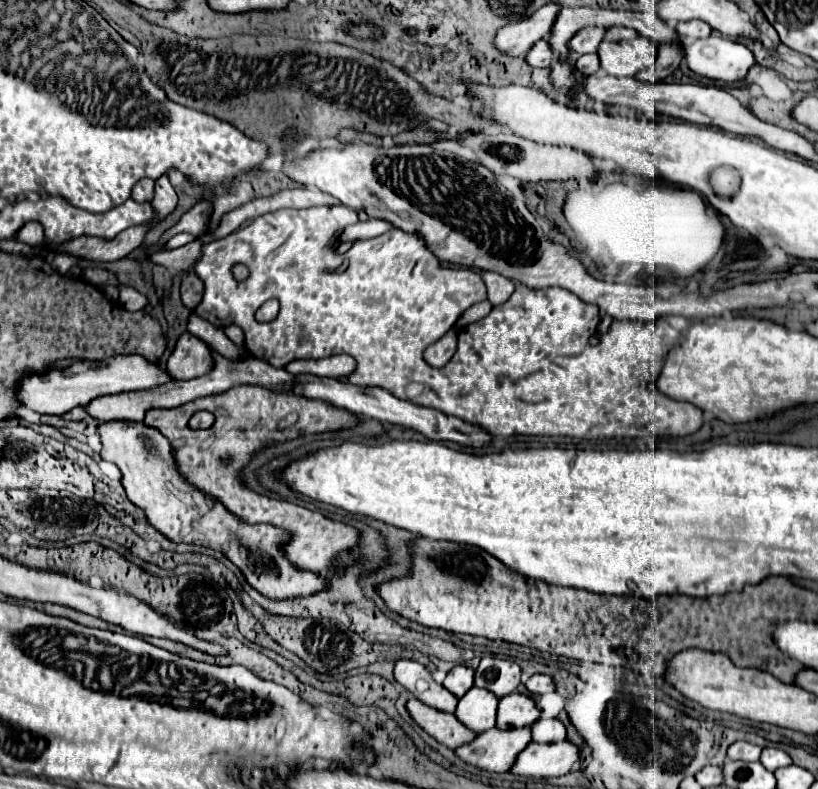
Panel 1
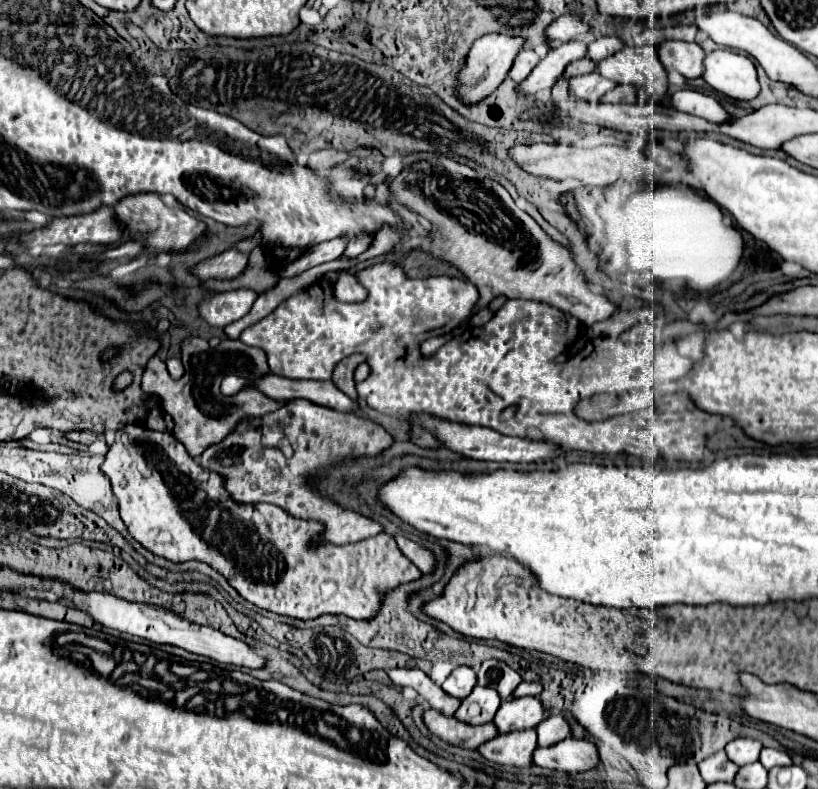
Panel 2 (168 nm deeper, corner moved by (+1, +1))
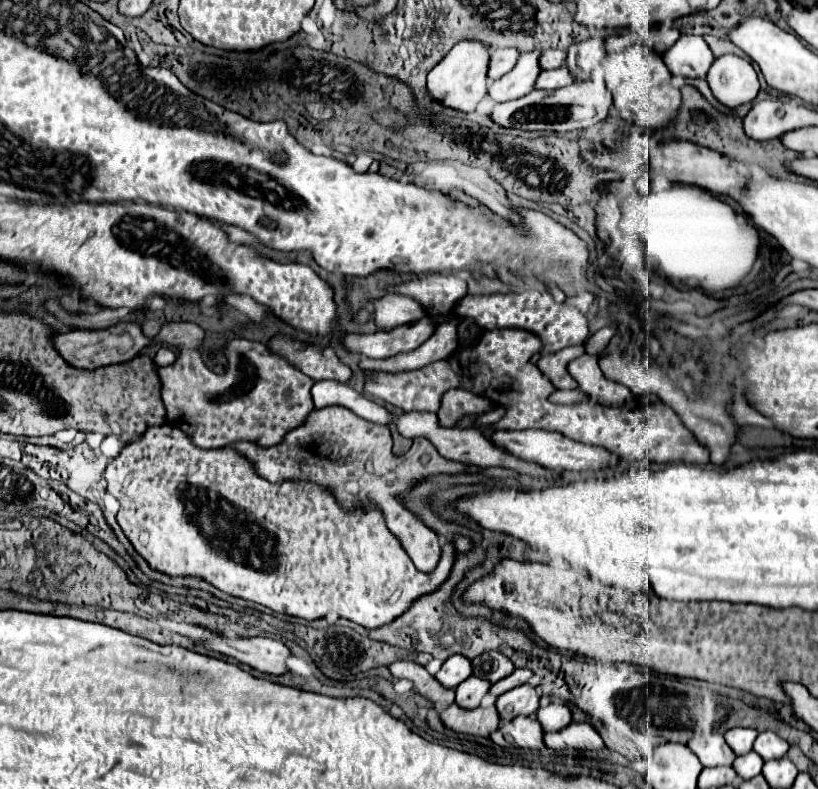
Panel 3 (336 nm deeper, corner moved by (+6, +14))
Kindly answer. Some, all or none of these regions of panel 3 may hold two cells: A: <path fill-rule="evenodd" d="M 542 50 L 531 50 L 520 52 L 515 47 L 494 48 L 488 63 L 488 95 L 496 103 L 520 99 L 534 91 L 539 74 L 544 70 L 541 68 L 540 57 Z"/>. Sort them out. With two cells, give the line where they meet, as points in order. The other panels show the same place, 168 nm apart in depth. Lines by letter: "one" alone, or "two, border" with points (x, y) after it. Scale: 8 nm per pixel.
A: two, border (521, 52), (516, 63), (505, 74), (494, 78), (489, 83)

